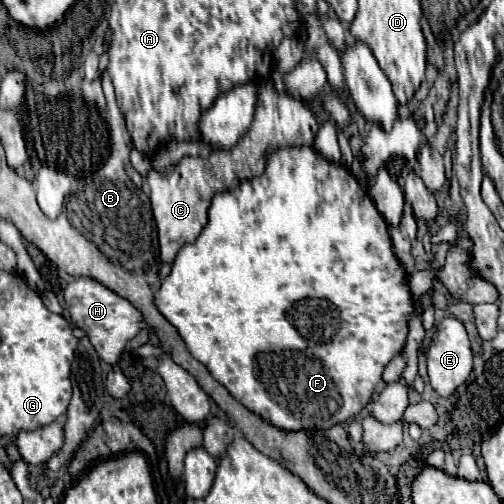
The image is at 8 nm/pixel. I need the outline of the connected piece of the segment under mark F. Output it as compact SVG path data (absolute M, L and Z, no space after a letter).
M278 148L268 160L260 176L244 180L238 188L222 194L214 194L208 208L208 224L194 244L184 246L168 274L156 292L156 308L160 314L176 326L190 354L202 362L210 374L250 412L262 416L268 424L282 428L286 432L312 430L312 428L332 428L352 416L356 416L374 394L376 384L382 380L382 372L388 362L400 354L406 344L408 318L414 310L412 294L406 282L406 272L392 252L392 242L388 236L388 226L378 214L374 202L370 200L366 188L360 186L356 176L334 162L328 162L314 148Z

